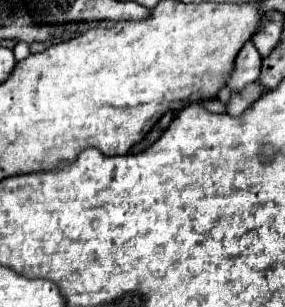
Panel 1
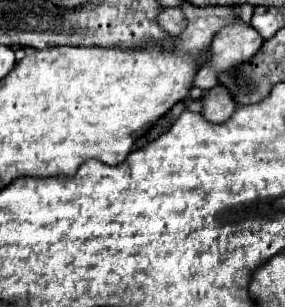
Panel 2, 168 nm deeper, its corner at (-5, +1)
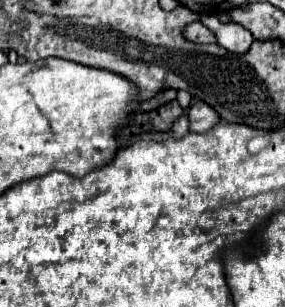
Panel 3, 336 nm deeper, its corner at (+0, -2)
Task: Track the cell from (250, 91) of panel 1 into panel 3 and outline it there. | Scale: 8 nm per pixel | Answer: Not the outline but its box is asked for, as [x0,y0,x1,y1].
[189,101,221,133]

